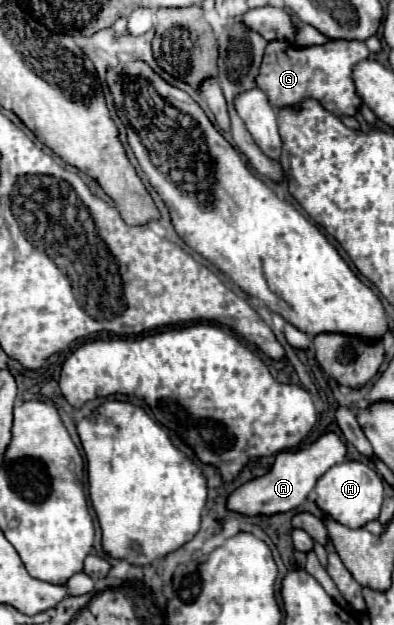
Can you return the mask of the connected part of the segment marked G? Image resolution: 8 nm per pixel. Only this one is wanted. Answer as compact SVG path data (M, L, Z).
M330 40L322 46L298 48L290 42L268 42L266 58L262 60L262 70L258 74L258 88L266 90L270 104L296 108L304 98L316 98L326 110L336 112L336 116L354 116L360 108L360 98L352 82L352 66L370 56L364 42L354 40Z

